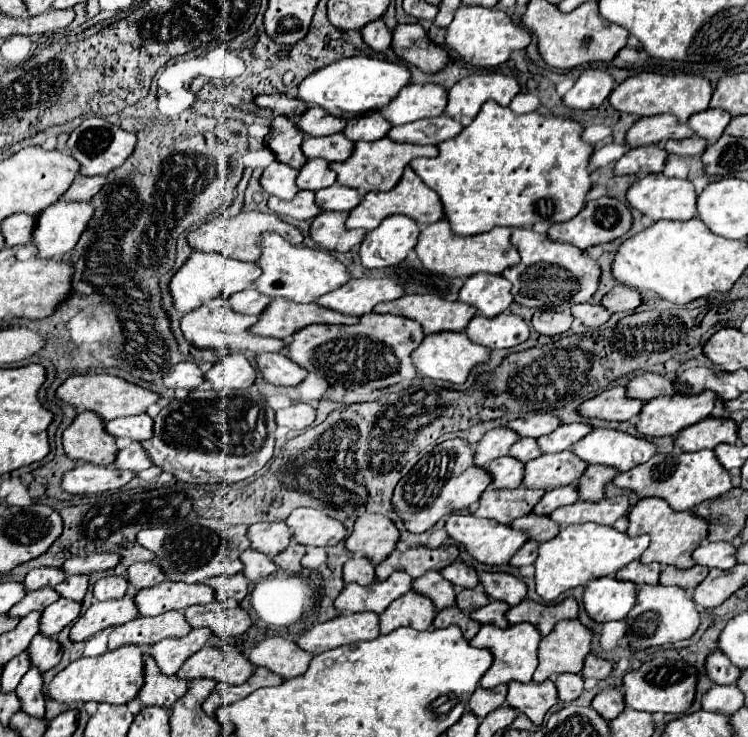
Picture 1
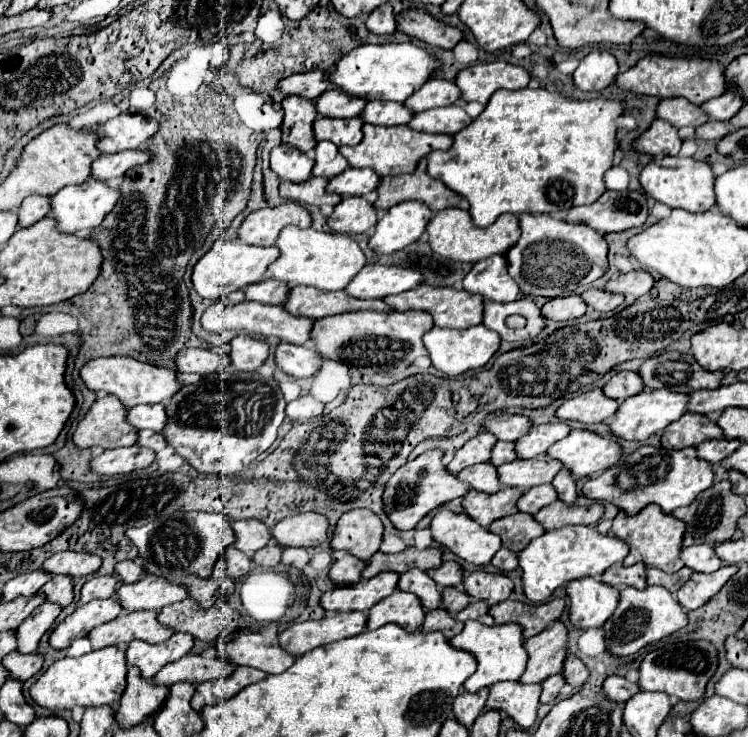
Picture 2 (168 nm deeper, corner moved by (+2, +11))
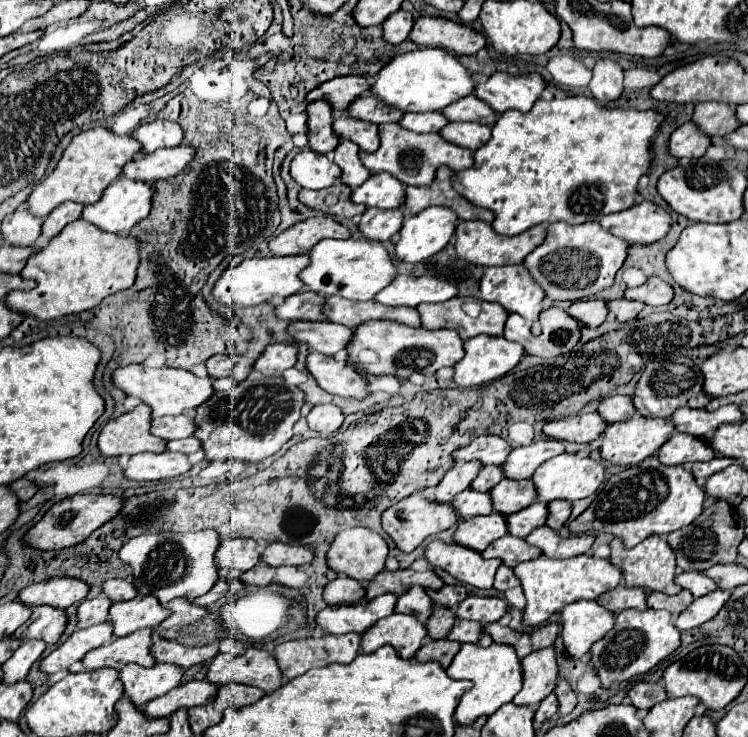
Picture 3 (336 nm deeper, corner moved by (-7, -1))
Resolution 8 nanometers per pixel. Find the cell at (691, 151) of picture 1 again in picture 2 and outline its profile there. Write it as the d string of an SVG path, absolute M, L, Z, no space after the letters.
M708 120L706 124L696 128L696 138L700 140L720 140L726 134L728 134L728 128L724 126L724 122L716 122L716 120Z

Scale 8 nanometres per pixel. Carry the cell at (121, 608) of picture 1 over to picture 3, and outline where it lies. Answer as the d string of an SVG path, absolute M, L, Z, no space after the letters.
M109 622L91 626L87 630L75 630L63 644L59 644L49 656L41 660L39 670L43 674L55 674L59 670L67 670L73 662L81 660L89 650L109 644L111 640L113 640L113 630Z

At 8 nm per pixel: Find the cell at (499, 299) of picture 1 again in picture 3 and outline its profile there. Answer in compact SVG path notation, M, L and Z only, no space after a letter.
M525 264L489 266L481 278L481 300L497 302L509 312L537 320L543 310L545 292L533 280Z

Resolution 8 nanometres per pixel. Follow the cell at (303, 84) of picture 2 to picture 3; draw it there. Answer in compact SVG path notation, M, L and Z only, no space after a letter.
M343 76L327 80L325 84L317 86L307 94L307 102L315 100L327 100L335 110L347 110L351 102L367 92L371 88L371 82L365 76Z

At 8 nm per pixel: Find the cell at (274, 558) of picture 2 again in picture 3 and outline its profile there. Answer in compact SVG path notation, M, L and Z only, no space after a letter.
M259 562L251 570L239 574L239 580L243 584L251 584L251 586L269 586L273 580L273 574L275 574L275 568L269 568L267 564Z

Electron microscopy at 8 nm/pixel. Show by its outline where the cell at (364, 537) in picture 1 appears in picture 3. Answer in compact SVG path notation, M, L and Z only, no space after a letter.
M369 528L341 530L327 550L327 566L353 580L369 582L383 568L387 558L385 540Z

